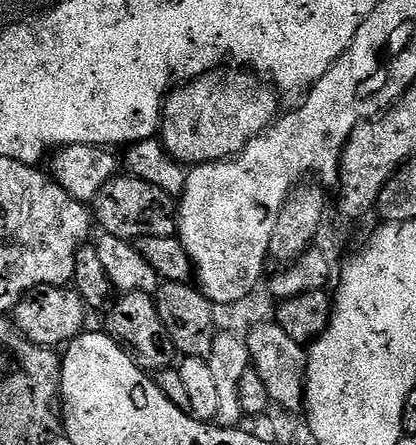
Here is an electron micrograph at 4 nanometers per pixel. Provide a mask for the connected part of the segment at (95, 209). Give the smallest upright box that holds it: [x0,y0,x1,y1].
[91,174,177,242]

